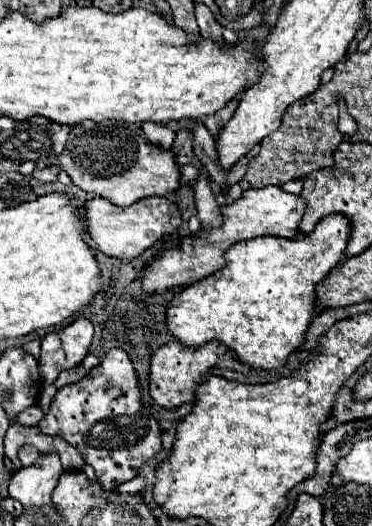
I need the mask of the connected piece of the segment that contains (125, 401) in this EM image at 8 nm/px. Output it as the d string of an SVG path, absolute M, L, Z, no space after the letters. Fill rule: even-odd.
M112 349L82 381L62 387L52 399L50 411L38 423L42 433L64 437L80 451L86 463L96 471L104 489L110 489L136 477L140 467L160 449L160 427L154 419L142 417L142 399L136 371L128 353Z

